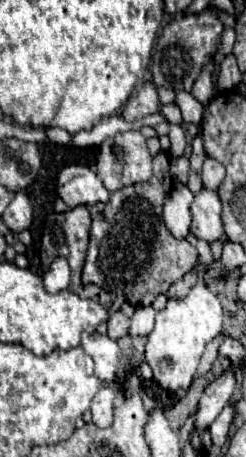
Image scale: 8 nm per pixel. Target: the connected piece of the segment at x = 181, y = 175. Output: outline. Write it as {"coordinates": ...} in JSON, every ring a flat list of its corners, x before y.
{"coordinates":[[187,156,171,158,171,176,173,176,177,182,187,184,187,178,189,178,189,158,187,158]]}

